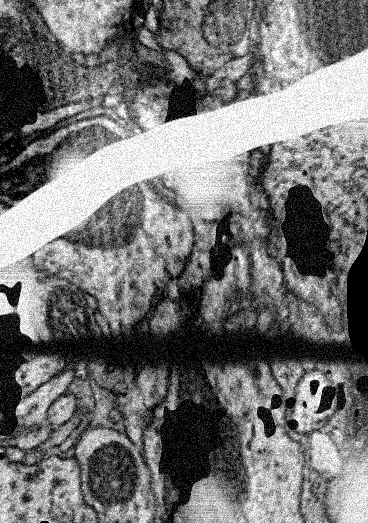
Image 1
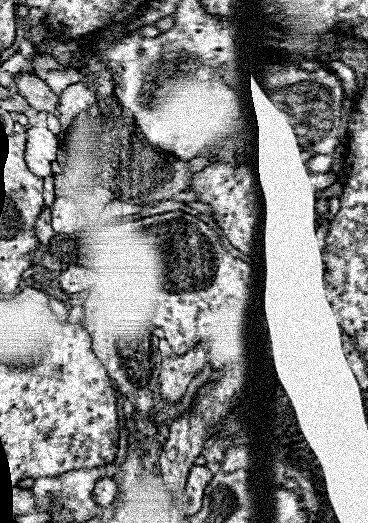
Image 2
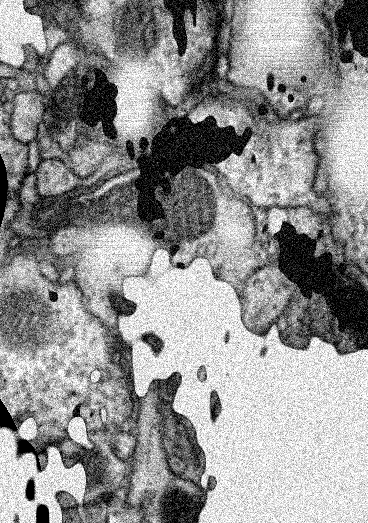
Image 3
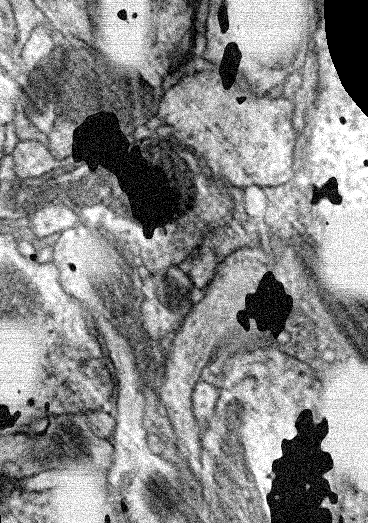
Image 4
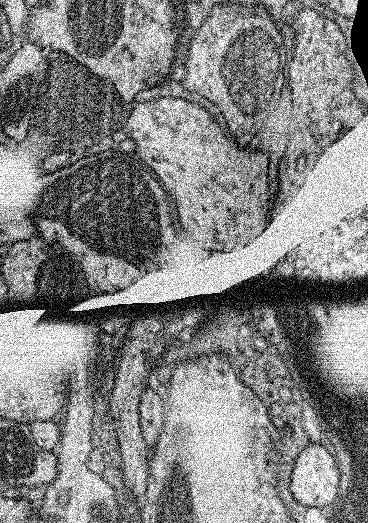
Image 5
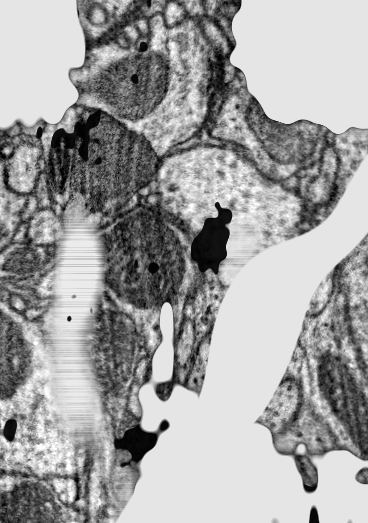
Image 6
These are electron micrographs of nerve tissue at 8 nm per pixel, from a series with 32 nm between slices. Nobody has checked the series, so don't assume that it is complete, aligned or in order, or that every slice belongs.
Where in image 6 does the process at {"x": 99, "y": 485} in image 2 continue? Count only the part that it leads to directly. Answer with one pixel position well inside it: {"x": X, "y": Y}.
{"x": 67, "y": 487}

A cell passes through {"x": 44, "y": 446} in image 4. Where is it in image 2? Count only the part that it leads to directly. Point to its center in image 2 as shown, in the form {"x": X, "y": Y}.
{"x": 66, "y": 497}

